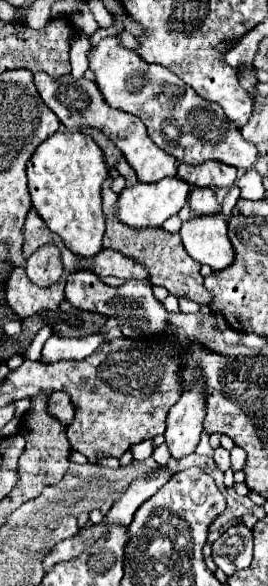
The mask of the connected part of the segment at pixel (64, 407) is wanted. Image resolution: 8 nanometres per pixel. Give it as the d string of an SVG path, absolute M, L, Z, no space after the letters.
M53 392L53 396L49 396L47 400L47 410L51 416L55 416L57 420L61 420L61 424L69 426L73 420L73 406L69 402L69 396L65 392Z

